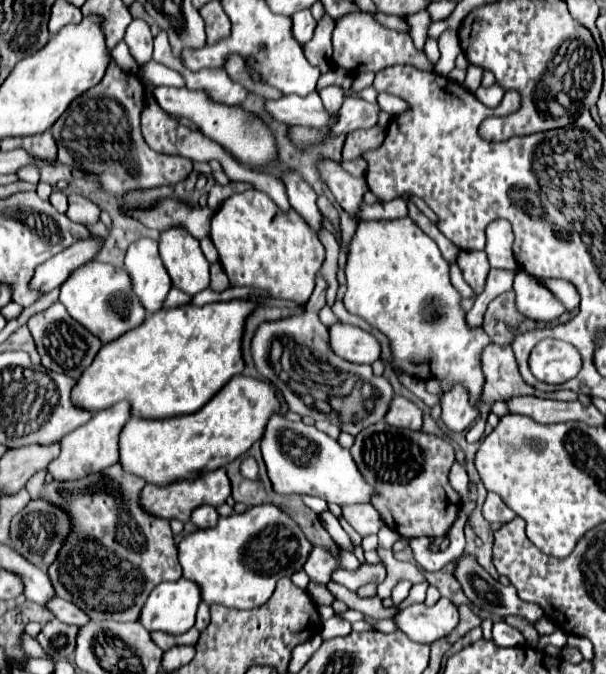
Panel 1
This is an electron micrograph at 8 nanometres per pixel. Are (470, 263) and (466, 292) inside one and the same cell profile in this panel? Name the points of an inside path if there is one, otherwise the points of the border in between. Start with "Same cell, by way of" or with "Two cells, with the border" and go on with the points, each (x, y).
Two cells, with the border (456, 262), (461, 271), (463, 271), (465, 281), (475, 291), (476, 295)

